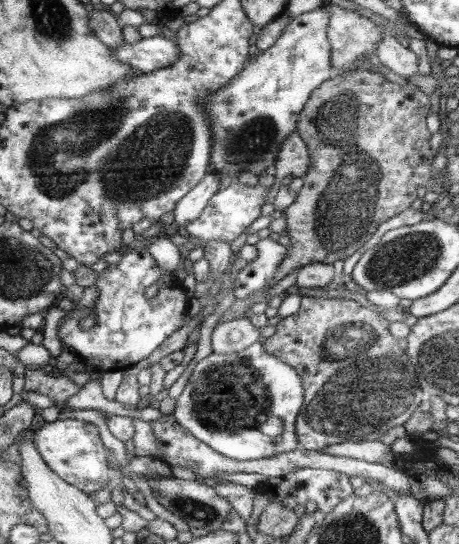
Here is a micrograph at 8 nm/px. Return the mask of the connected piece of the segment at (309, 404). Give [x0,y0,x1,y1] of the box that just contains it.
[263,296,427,450]

